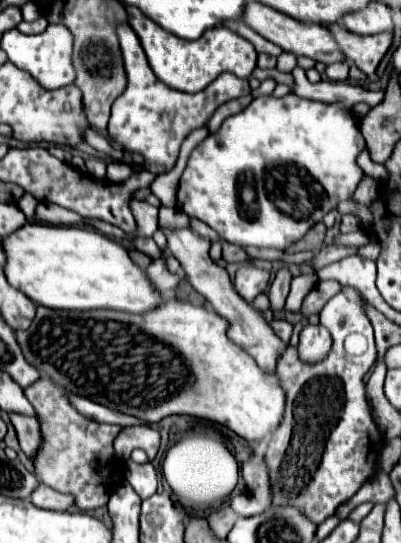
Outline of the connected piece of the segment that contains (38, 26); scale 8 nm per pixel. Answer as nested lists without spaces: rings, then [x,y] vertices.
[[[41,16],[35,22],[19,22],[17,30],[21,30],[23,34],[41,34],[47,28],[47,20]]]

